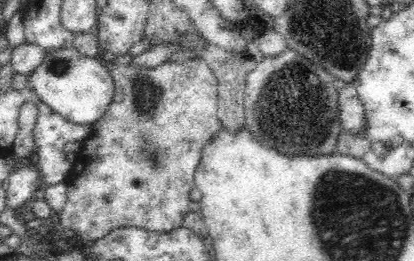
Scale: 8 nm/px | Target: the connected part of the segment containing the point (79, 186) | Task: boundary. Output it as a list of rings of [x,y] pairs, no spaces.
[[[201,58],[188,59],[181,63],[165,62],[157,67],[145,68],[145,66],[137,66],[130,63],[114,63],[111,66],[110,74],[113,78],[115,87],[115,97],[113,103],[109,105],[109,110],[105,111],[105,115],[92,126],[92,131],[89,137],[83,141],[81,151],[76,155],[75,166],[70,172],[69,178],[65,181],[67,189],[67,204],[60,213],[60,222],[63,228],[68,231],[72,230],[84,240],[93,243],[97,239],[105,238],[113,229],[121,227],[137,227],[145,228],[146,231],[171,232],[183,227],[183,223],[187,213],[191,212],[191,199],[189,194],[196,186],[194,175],[199,167],[202,157],[201,151],[205,145],[223,129],[218,115],[218,85],[217,77],[213,74],[213,70],[209,68],[209,64]]]

